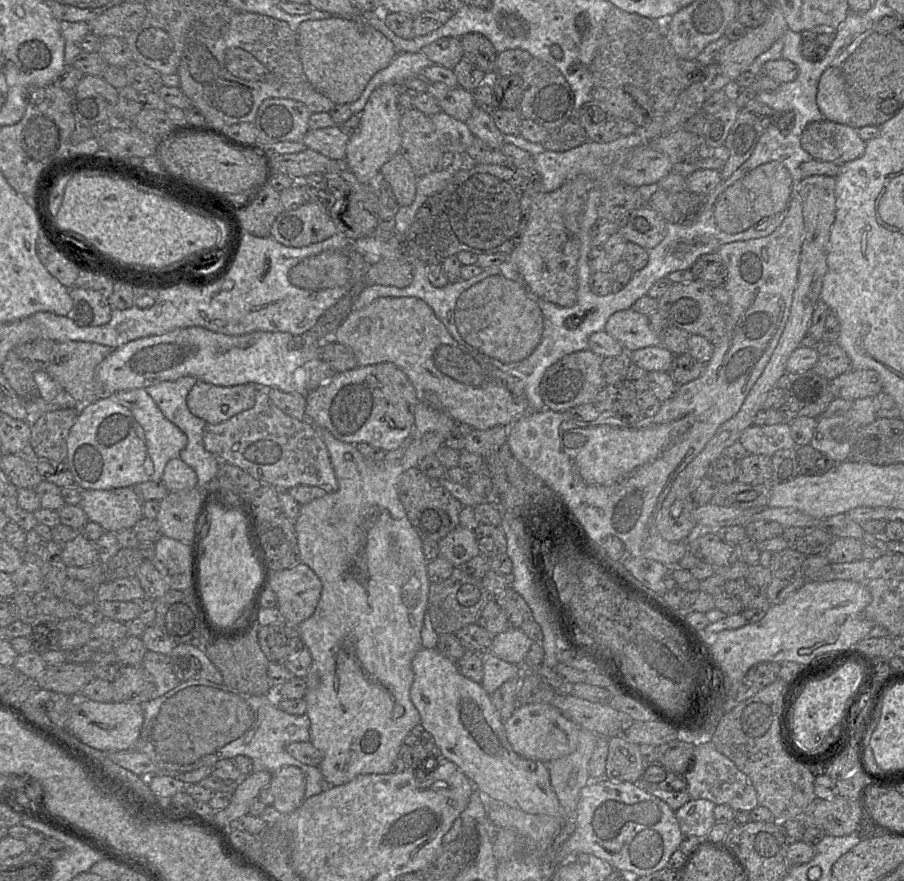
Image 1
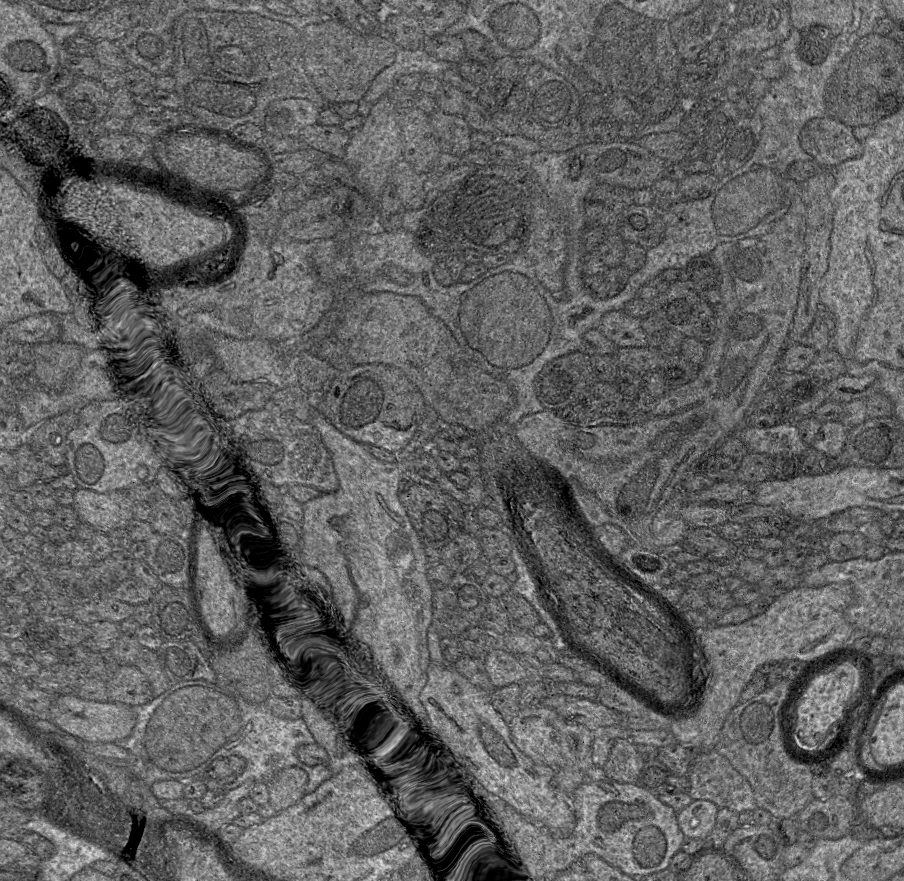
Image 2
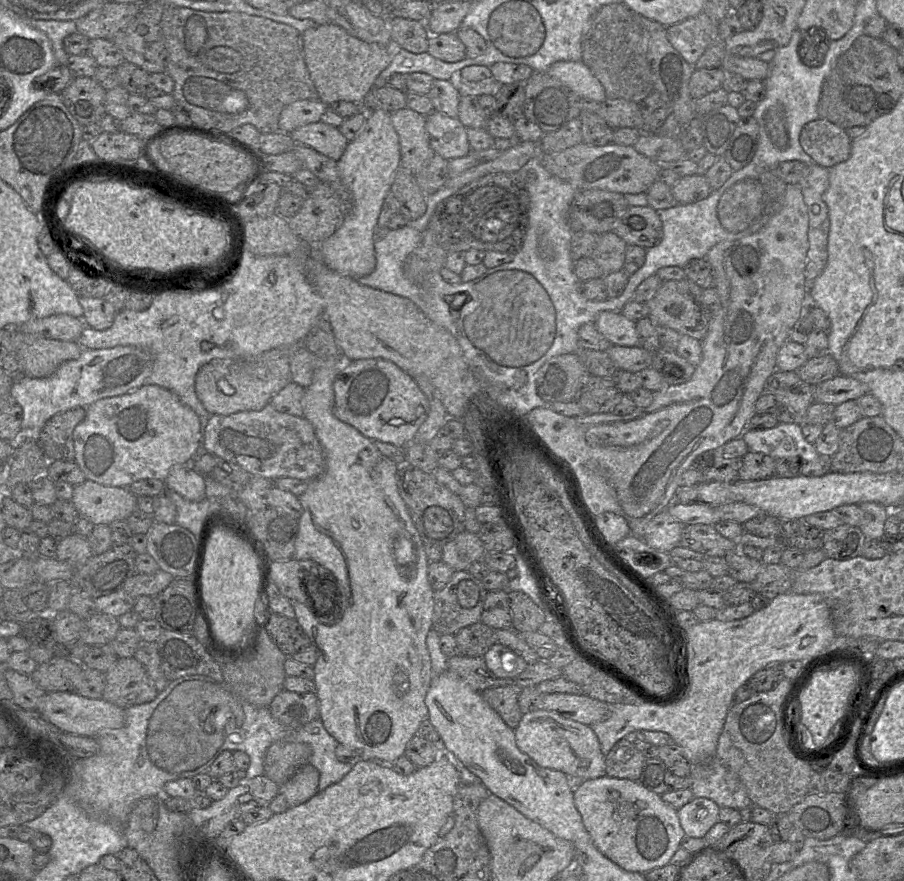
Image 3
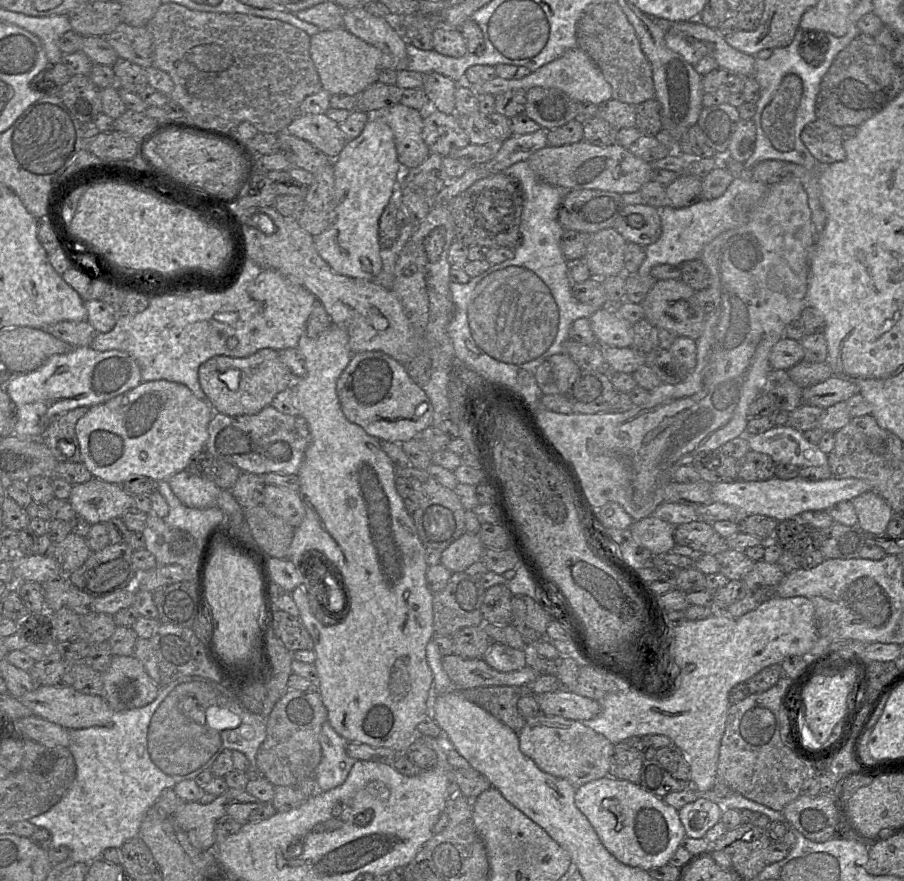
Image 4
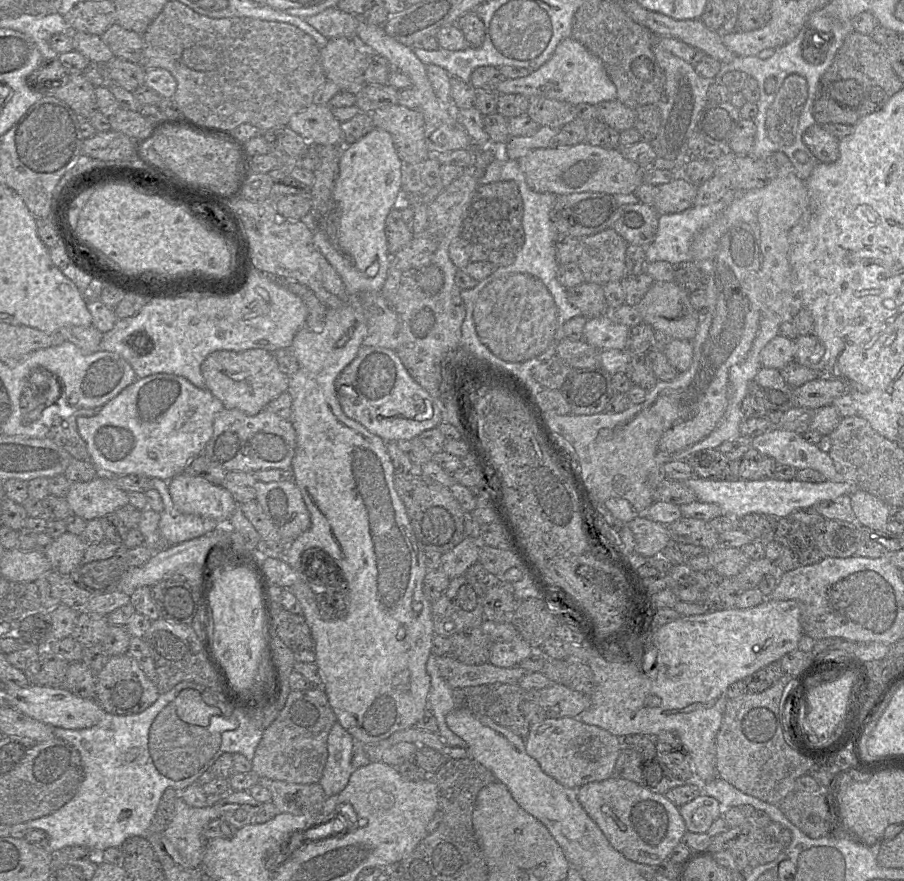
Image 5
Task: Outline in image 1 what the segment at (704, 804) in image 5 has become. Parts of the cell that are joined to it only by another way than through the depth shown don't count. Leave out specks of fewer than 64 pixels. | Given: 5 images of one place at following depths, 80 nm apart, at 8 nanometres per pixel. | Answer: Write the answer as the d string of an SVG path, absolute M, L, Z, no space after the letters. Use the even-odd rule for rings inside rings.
M689 800L675 811L683 835L693 835L704 840L715 824L715 804L708 800Z

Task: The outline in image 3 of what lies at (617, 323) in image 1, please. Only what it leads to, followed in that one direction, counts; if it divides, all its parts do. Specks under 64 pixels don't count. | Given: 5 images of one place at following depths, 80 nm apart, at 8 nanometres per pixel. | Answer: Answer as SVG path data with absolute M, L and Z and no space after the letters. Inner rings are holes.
M602 311L595 319L597 330L612 344L638 346L636 322L626 318L621 311Z

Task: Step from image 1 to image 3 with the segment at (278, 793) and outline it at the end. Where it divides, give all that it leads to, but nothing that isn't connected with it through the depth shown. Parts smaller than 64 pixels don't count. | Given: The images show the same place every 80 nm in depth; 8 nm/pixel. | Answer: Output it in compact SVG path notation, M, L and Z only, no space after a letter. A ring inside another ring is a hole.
M310 764L299 769L289 780L279 787L289 807L305 803L318 791L319 772Z

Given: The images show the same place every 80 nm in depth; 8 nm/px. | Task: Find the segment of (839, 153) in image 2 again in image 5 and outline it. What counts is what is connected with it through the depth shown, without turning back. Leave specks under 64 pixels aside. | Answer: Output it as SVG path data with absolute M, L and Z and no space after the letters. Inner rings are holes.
M818 123L804 131L802 140L818 162L832 163L839 157L839 139Z

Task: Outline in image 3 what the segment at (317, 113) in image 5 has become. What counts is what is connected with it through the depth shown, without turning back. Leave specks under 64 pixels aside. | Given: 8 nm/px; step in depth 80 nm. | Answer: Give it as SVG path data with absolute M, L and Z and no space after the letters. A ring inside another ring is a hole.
M318 121L301 126L290 133L296 143L315 149L317 152L338 161L348 144L339 127Z

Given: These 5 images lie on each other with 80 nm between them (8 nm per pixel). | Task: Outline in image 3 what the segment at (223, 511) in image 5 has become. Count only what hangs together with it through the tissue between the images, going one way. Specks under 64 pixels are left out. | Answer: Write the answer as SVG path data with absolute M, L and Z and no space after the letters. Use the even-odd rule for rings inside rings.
M190 465L175 466L165 479L165 485L166 489L186 500L201 501L206 498L205 476Z

